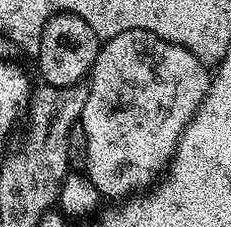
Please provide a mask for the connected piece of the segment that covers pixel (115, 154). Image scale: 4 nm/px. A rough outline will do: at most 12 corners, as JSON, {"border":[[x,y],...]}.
{"border":[[100,46],[82,118],[104,200],[148,190],[211,88],[189,49]]}

